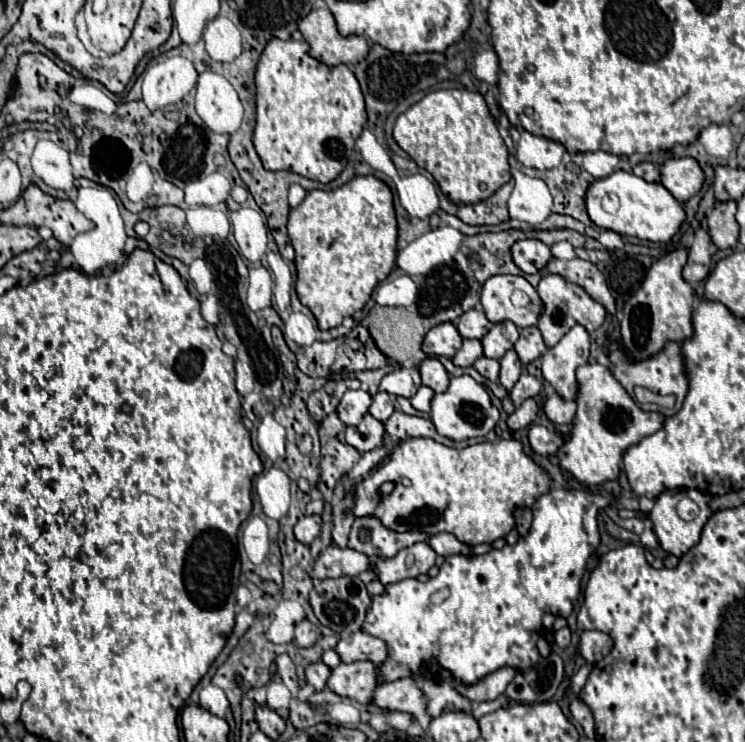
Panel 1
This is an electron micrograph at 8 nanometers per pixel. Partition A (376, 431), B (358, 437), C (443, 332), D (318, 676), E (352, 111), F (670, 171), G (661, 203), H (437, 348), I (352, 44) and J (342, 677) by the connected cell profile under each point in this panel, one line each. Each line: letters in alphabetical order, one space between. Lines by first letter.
A B
C H
D
E
F
G
I
J

